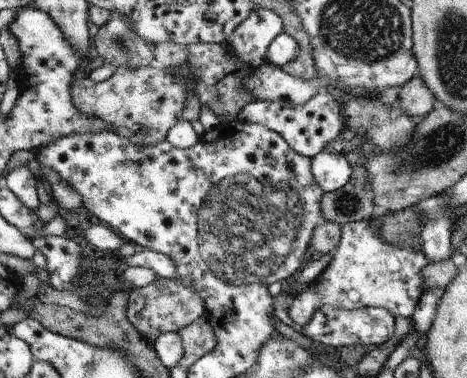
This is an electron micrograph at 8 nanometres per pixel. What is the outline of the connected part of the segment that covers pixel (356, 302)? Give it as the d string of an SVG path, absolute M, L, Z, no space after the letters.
M370 219L350 222L341 228L343 234L333 258L314 283L299 292L293 304L288 304L289 316L297 324L305 326L311 322L315 310L323 304L345 310L381 307L389 310L395 317L399 314L411 316L421 298L419 272L427 264L427 260L431 262L430 256L423 250L413 250L407 246L399 248L383 242Z

